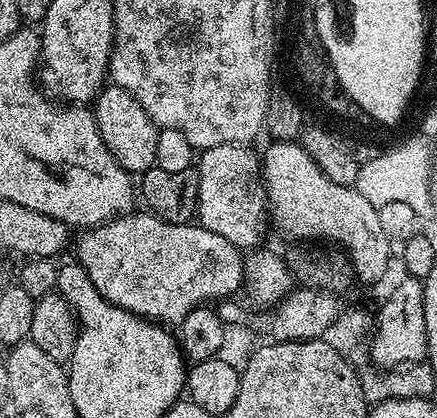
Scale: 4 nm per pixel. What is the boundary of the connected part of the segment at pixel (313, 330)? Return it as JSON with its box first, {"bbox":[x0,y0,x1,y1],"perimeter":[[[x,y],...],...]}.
{"bbox":[217,286,341,343],"perimeter":[[[300,286],[286,295],[278,305],[268,306],[266,309],[255,309],[250,315],[245,308],[235,301],[223,301],[218,304],[217,310],[221,321],[228,327],[241,325],[248,327],[256,336],[267,341],[277,343],[300,343],[303,339],[321,339],[326,336],[326,329],[333,323],[341,312],[341,301],[338,294],[314,291],[311,288]]]}

